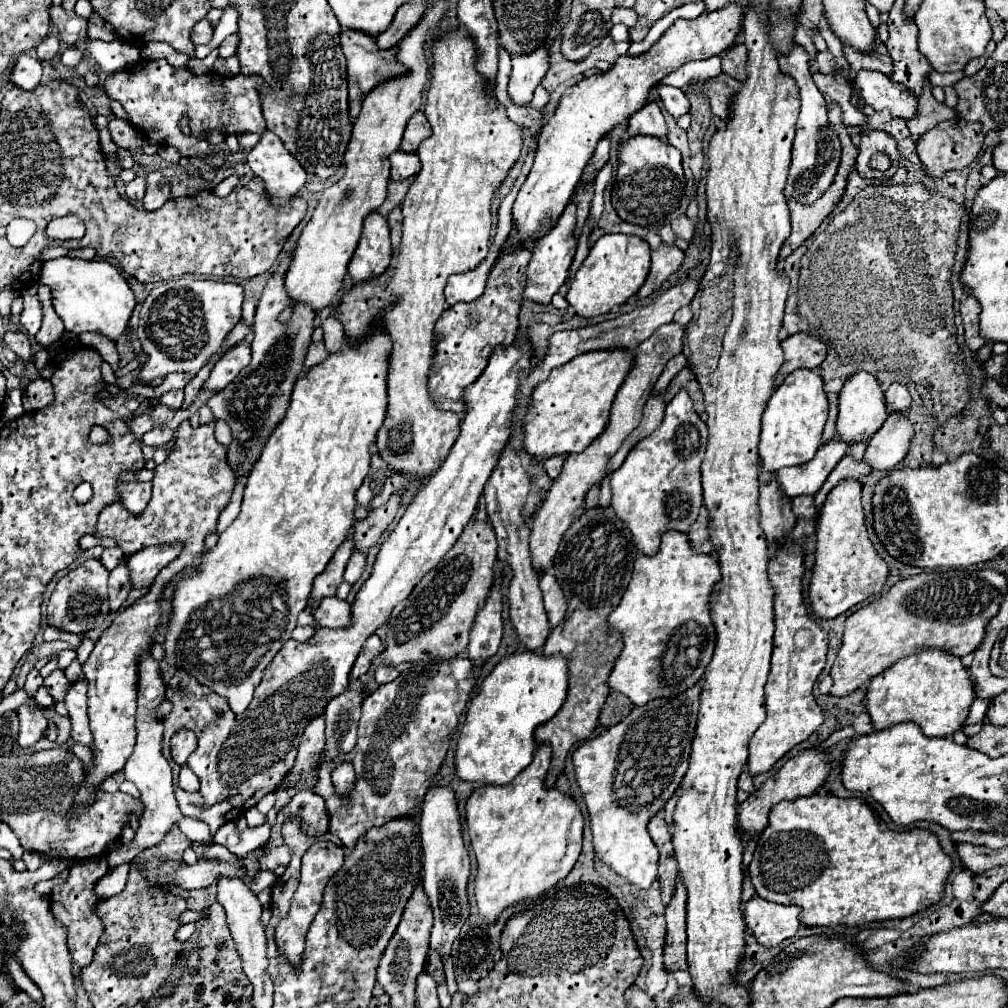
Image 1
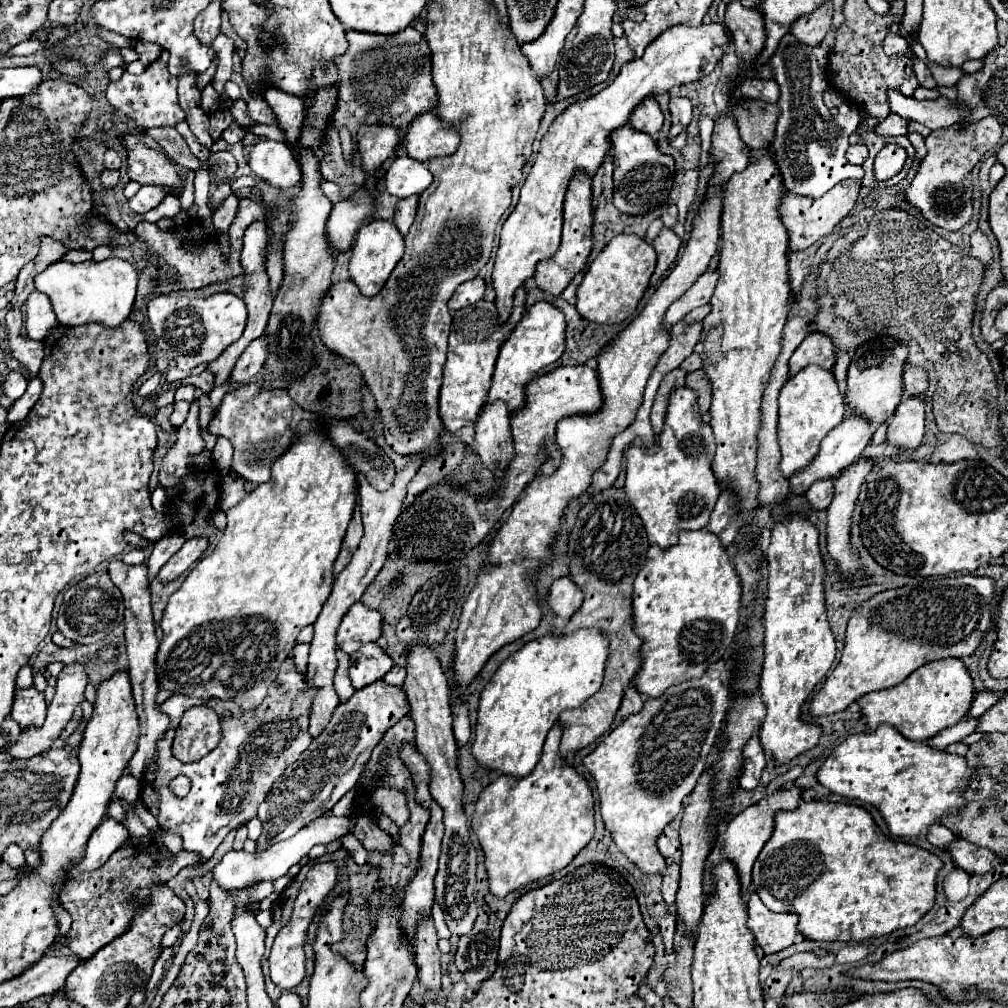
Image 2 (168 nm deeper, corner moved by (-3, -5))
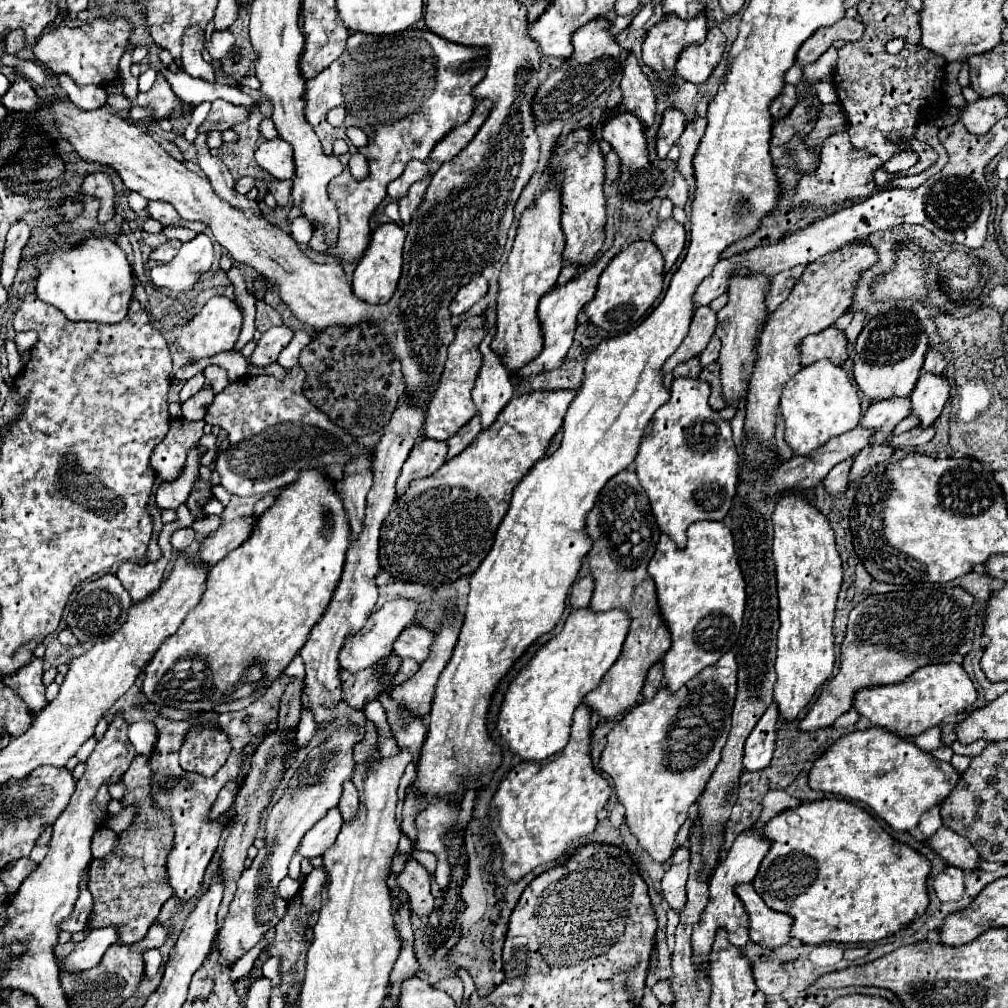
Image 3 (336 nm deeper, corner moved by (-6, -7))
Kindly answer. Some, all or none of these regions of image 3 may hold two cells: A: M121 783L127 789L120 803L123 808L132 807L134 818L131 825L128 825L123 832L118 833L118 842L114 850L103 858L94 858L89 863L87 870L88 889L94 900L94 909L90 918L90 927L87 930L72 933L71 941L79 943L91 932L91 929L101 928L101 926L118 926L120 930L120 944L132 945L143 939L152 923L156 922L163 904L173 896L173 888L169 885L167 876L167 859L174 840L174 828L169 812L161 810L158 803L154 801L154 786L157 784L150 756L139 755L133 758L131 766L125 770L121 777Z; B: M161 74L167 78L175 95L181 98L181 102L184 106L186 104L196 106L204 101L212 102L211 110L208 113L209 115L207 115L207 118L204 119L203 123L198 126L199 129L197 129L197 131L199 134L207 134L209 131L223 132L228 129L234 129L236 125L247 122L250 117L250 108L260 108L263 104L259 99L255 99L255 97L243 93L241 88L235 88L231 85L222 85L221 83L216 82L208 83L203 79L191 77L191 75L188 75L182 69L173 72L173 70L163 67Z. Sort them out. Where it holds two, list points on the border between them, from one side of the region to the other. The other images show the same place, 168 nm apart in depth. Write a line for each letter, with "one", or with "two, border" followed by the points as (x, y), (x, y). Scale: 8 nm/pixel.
A: one
B: two, border (211, 101), (220, 98), (249, 108)

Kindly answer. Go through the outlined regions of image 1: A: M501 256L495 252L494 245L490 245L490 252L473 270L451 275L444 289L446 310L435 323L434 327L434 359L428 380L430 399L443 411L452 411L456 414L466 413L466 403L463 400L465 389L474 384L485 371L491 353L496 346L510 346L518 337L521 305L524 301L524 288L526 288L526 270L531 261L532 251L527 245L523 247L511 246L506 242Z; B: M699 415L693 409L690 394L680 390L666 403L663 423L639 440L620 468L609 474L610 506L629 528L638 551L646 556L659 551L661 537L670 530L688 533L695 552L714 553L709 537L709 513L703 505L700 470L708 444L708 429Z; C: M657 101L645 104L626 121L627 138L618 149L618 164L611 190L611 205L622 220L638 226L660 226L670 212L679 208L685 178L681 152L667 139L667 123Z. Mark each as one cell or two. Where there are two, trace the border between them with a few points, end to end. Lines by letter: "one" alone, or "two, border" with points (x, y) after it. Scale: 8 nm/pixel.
A: two, border (498, 256), (488, 271), (484, 290), (478, 297), (468, 302), (455, 302), (447, 306)
B: two, border (702, 504), (697, 516), (689, 526), (688, 532)
C: two, border (627, 137), (644, 134), (653, 135), (665, 140)

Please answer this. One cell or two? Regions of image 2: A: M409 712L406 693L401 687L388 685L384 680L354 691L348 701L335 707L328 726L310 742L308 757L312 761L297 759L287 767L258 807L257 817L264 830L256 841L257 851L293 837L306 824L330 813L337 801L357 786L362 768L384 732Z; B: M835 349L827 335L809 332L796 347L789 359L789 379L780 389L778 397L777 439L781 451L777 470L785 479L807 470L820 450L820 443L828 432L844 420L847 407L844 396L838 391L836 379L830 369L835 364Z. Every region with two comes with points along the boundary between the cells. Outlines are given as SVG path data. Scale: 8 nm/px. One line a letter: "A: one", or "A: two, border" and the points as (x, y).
A: one
B: two, border (829, 370), (812, 363), (804, 366), (789, 377)

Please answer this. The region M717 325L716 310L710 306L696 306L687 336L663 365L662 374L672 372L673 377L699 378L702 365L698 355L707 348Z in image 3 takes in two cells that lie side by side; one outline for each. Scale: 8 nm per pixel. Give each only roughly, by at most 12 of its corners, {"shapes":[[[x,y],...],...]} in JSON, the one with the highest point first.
{"shapes":[[[696,306],[687,336],[662,374],[697,357],[718,325],[717,312]],[[692,357],[673,369],[673,377],[699,378],[702,365]]]}

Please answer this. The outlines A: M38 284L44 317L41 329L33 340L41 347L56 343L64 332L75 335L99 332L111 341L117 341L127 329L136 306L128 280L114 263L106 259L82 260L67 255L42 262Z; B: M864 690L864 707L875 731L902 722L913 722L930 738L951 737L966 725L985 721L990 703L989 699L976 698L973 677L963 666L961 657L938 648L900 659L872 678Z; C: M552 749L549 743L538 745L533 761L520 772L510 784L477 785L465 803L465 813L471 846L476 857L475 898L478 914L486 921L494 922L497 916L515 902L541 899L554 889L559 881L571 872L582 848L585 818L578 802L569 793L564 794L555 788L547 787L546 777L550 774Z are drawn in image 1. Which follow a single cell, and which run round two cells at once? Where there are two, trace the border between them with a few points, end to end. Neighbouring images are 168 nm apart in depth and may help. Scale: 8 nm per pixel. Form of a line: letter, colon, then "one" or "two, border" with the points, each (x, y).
A: two, border (39, 284), (44, 284), (50, 290), (52, 308), (62, 321), (66, 331)
B: two, border (976, 698), (968, 709), (968, 714), (962, 723), (963, 727)
C: one

